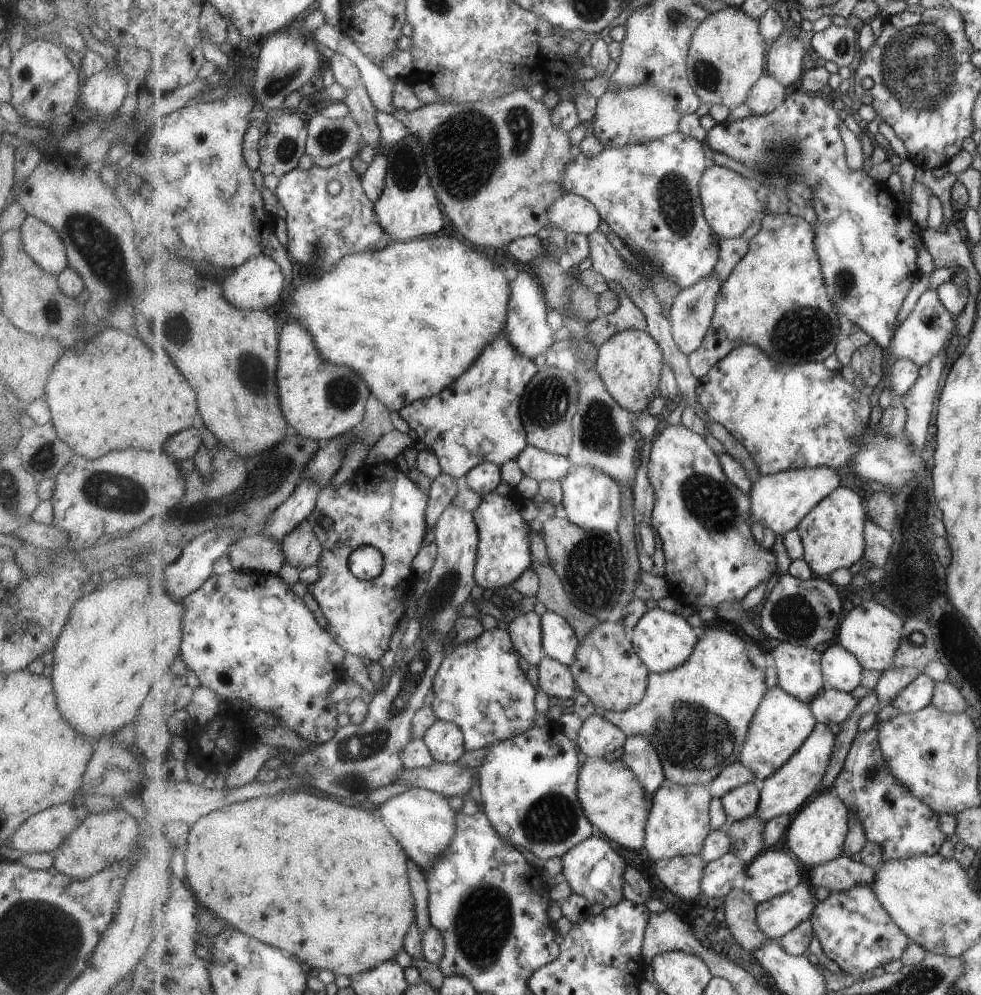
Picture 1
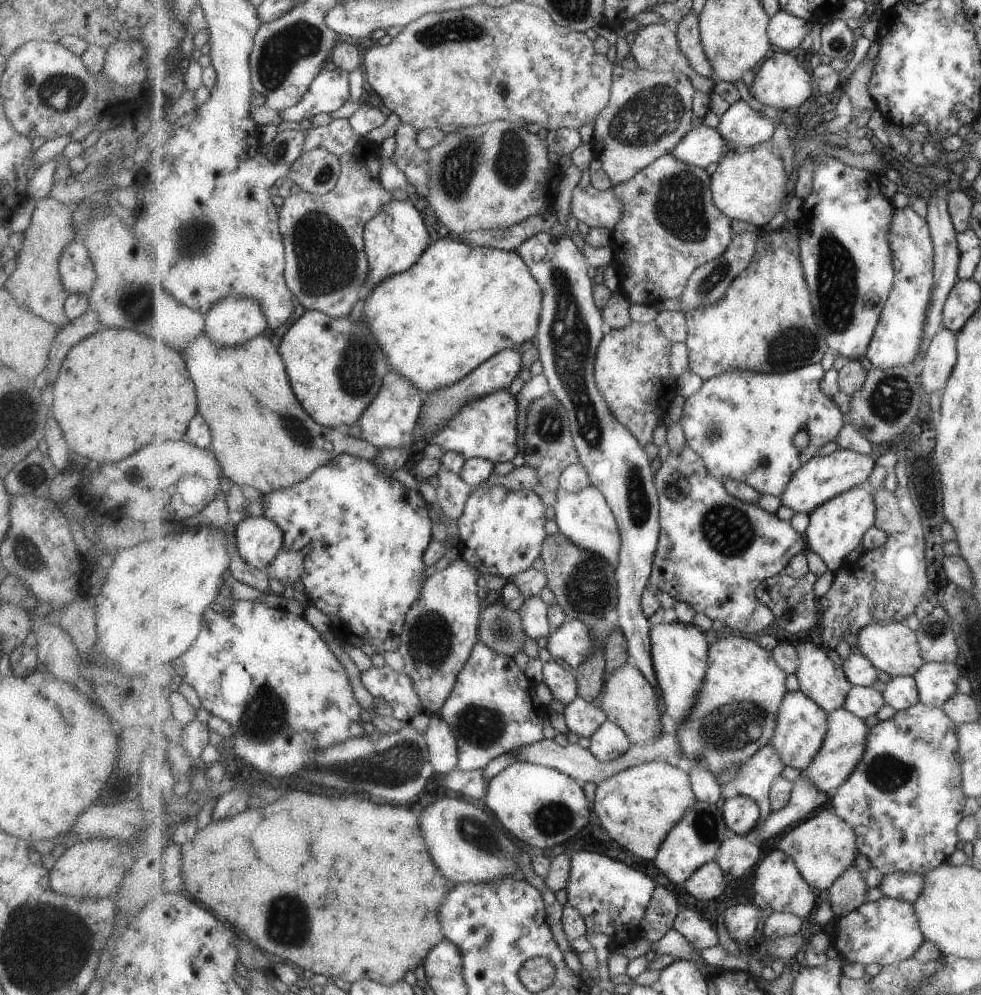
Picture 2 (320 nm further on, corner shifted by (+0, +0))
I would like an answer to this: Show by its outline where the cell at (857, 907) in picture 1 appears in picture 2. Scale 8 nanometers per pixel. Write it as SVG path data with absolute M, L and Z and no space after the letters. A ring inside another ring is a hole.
M883 896L878 901L865 903L837 919L836 928L831 946L837 948L839 957L849 963L866 965L875 962L886 967L913 957L927 942L914 903L895 897Z

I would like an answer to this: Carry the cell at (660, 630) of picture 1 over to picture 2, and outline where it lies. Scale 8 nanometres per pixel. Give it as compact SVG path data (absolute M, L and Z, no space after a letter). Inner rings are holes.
M675 620L652 626L652 657L664 705L676 730L683 729L692 718L696 705L700 704L701 692L708 676L711 645L705 632L695 625Z

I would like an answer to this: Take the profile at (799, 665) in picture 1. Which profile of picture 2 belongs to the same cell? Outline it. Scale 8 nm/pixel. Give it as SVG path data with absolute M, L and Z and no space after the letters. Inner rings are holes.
M813 642L801 643L796 649L798 669L795 674L800 683L800 690L829 713L844 707L854 684L849 680L845 672L845 660L837 652L837 649L829 648L825 644L814 644Z

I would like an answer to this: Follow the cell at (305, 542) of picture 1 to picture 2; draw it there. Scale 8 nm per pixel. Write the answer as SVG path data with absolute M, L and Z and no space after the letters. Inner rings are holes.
M281 549L275 561L267 566L270 578L276 578L283 586L291 586L302 580L305 570L305 552Z

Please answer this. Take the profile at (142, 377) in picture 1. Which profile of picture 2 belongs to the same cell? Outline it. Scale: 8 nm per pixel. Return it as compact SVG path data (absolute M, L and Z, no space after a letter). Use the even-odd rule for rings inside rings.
M113 327L97 330L91 336L82 338L69 349L52 382L51 396L52 405L50 406L50 412L62 430L64 439L68 444L68 450L83 458L88 458L91 464L97 465L119 462L119 460L131 456L131 454L137 452L142 446L149 443L184 439L188 432L188 426L191 424L192 418L198 413L199 408L196 382L193 380L189 367L185 364L185 358L181 356L181 352L177 350L177 347L169 345L163 339L155 341L134 330L116 329Z

